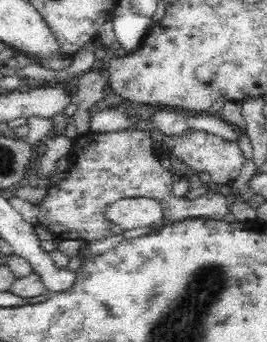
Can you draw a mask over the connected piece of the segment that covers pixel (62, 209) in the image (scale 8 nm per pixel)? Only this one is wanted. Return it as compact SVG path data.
M124 128L116 132L95 133L88 131L80 133L72 139L72 146L68 150L69 167L66 176L47 188L45 197L39 202L39 225L46 226L57 241L80 239L86 243L94 240L108 238L108 236L120 236L122 228L108 221L106 212L114 201L136 197L148 197L158 200L165 210L164 225L185 219L208 218L216 221L224 221L227 214L231 213L228 206L228 196L207 192L196 199L176 198L172 194L174 183L173 171L163 169L158 163L156 148L152 147L151 136L148 132L138 128Z

